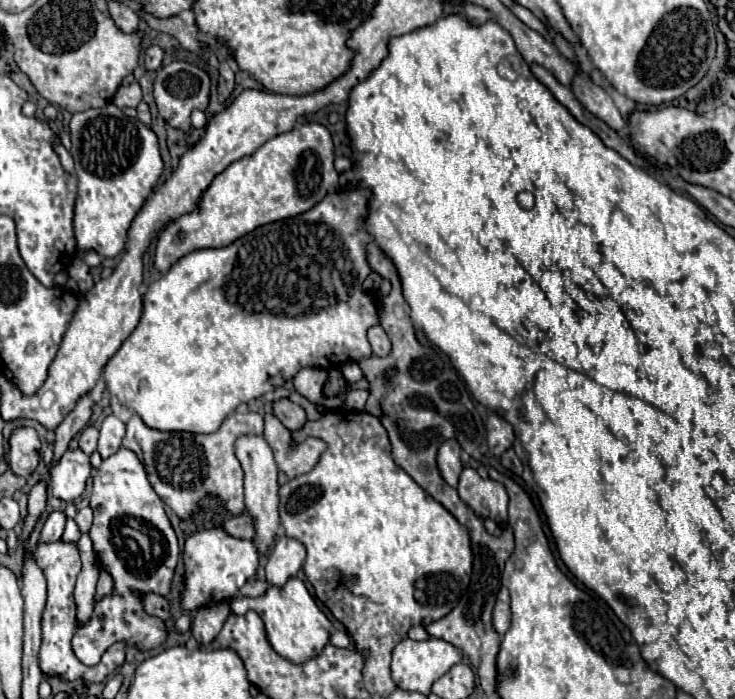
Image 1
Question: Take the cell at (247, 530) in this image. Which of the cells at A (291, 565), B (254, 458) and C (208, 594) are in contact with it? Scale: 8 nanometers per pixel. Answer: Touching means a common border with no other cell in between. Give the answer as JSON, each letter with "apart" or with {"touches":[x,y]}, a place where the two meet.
{"A":"apart","B":{"touches":[252,524]},"C":{"touches":[233,535]}}

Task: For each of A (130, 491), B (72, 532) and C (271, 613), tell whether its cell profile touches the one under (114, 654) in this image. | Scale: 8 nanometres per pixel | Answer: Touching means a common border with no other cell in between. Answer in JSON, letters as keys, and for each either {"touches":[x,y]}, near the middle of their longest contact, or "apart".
{"A":{"touches":[100,656]},"B":{"touches":[68,541]},"C":"apart"}

